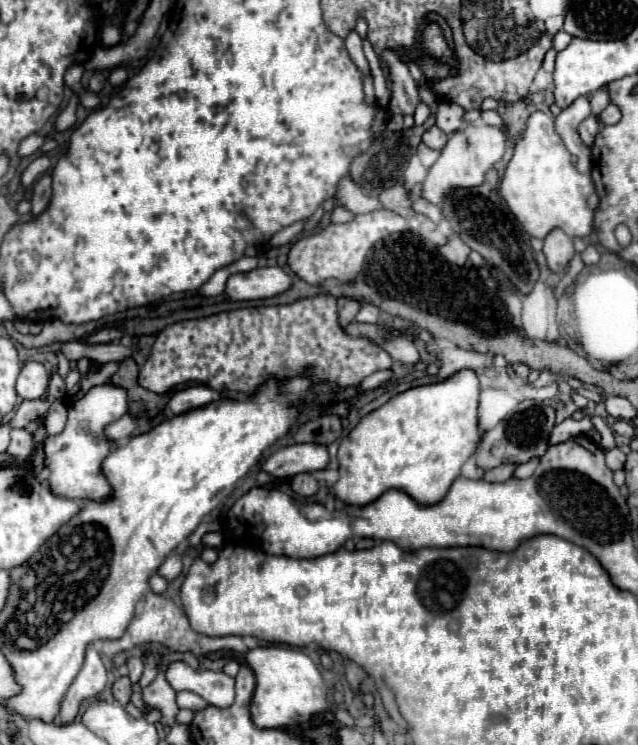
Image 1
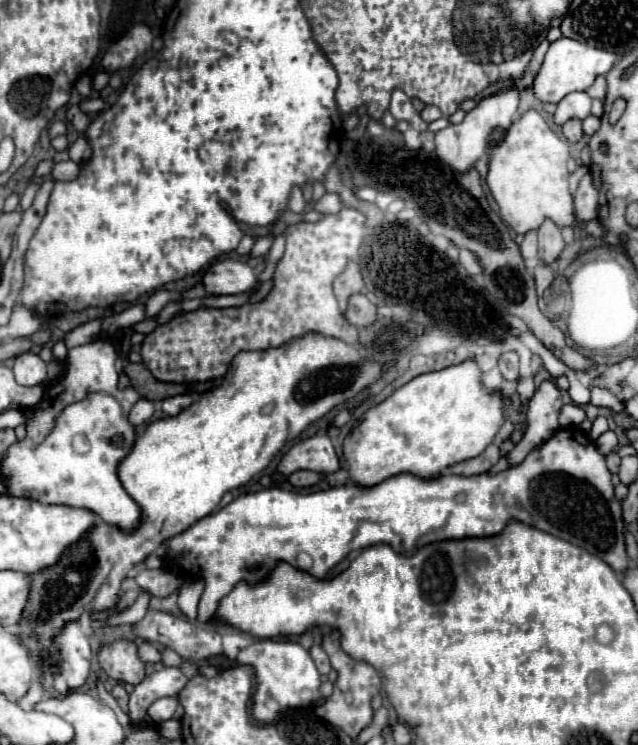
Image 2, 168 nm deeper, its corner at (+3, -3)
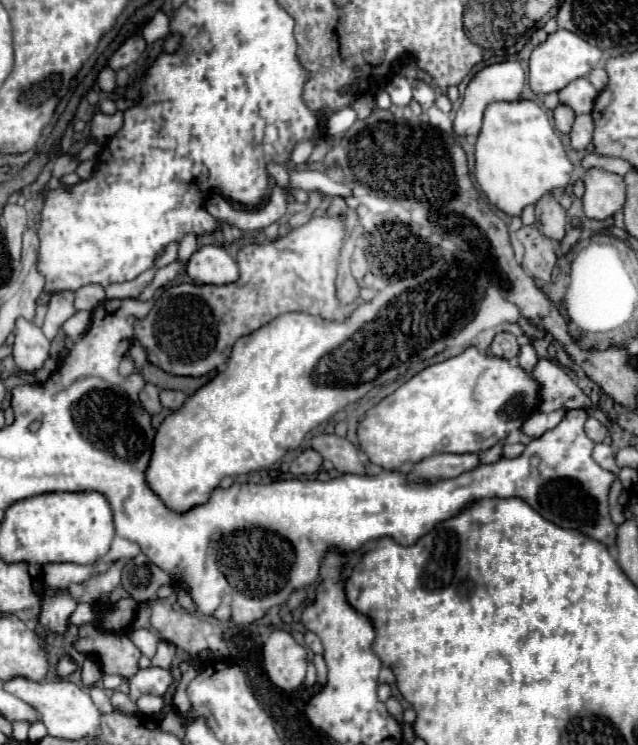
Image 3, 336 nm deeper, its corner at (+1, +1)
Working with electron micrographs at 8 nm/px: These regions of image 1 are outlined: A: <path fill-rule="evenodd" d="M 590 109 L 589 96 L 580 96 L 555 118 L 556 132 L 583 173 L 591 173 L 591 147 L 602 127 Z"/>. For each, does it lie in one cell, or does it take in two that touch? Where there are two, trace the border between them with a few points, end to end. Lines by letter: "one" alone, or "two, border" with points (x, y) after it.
A: two, border (591, 115), (588, 115), (577, 128), (579, 137), (590, 147)

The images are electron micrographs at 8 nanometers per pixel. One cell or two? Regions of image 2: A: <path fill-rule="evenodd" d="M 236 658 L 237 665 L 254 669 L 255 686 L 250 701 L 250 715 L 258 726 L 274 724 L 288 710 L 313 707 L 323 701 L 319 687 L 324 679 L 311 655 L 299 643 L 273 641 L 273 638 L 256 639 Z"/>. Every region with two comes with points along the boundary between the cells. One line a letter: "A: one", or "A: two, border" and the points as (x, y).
A: one

